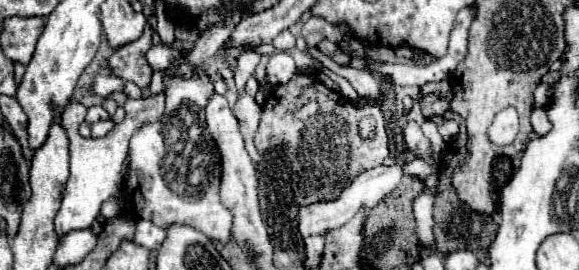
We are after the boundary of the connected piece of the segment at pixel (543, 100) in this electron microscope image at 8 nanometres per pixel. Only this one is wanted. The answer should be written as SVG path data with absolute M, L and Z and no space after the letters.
M539 83L535 89L535 107L547 107L551 95L553 95L553 87L547 83Z

